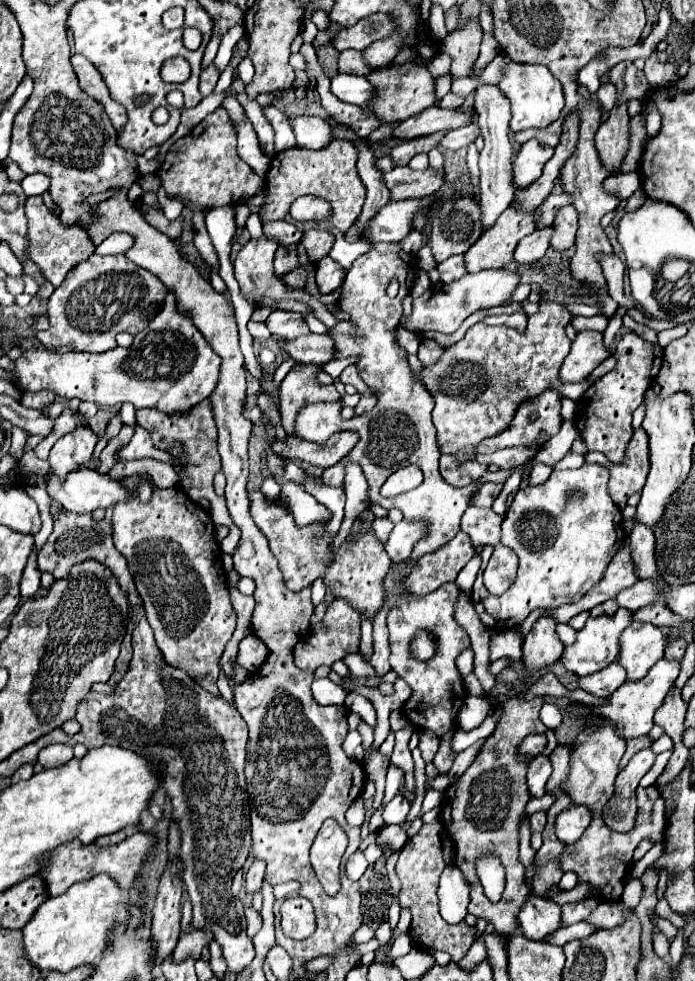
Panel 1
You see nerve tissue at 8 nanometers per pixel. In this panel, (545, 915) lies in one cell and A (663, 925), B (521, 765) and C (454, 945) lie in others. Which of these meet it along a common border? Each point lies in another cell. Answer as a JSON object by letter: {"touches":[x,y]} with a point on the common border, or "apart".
{"A":"apart","B":{"touches":[519,912]},"C":"apart"}

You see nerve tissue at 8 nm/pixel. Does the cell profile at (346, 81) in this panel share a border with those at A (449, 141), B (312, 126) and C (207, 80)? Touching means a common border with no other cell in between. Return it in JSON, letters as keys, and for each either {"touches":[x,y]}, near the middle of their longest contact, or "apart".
{"A":"apart","B":"apart","C":"apart"}

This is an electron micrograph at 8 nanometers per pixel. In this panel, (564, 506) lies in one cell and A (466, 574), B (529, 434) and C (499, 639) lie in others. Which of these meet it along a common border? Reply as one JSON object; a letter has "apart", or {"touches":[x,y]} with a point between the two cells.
{"A":{"touches":[477,575]},"B":"apart","C":{"touches":[503,630]}}

